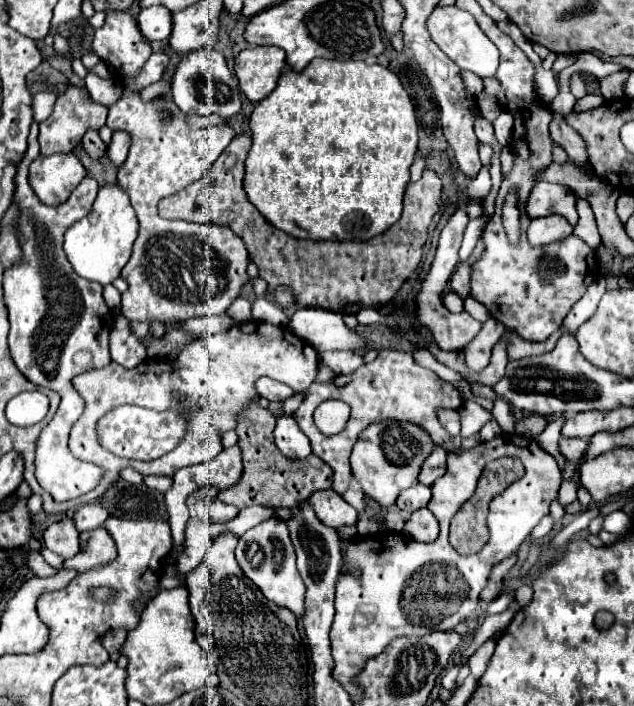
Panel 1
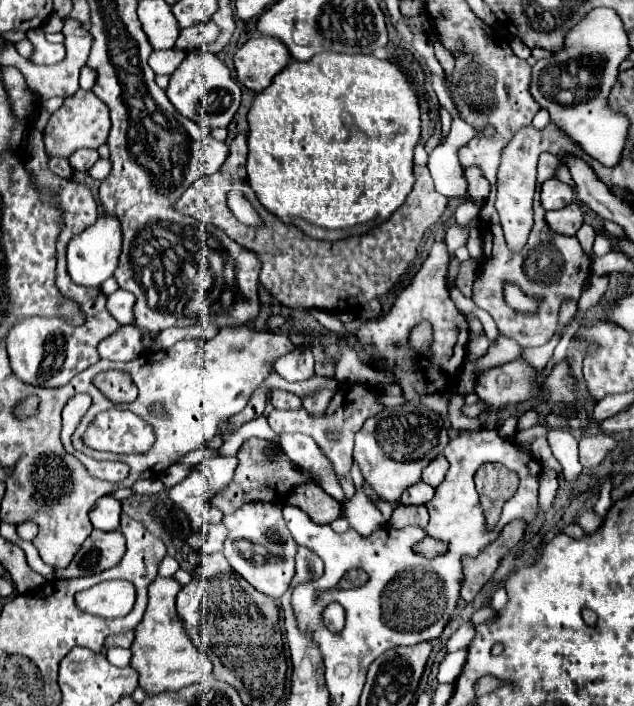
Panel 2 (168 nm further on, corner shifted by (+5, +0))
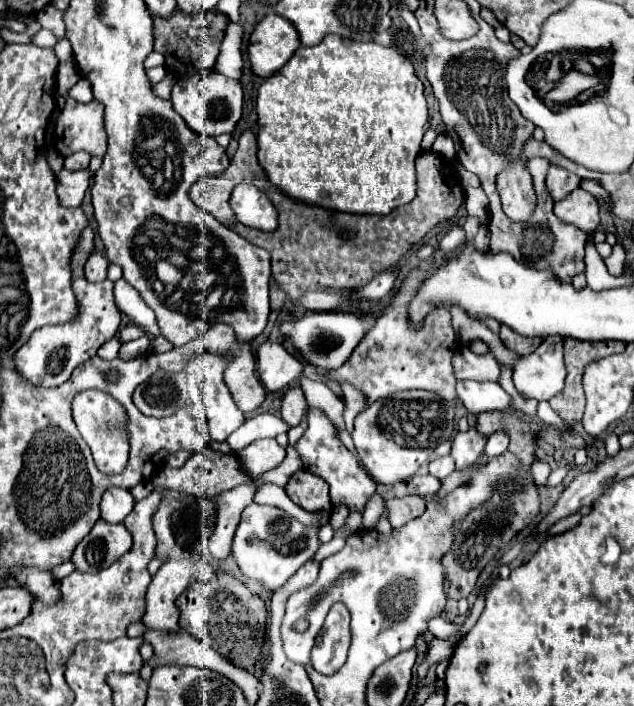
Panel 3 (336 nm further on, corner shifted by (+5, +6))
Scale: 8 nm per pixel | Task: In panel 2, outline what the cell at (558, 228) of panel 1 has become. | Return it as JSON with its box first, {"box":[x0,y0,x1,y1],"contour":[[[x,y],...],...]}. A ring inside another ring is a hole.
{"box":[546,200,586,236],"contour":[[[574,200],[570,206],[564,206],[554,212],[546,212],[546,222],[554,232],[574,236],[578,228],[584,224],[584,212],[586,208],[582,206],[582,202]]]}

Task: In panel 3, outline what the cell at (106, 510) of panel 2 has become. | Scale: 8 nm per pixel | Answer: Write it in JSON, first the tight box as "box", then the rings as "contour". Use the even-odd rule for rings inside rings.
{"box":[100,488,134,522],"contour":[[[110,488],[104,492],[100,502],[100,516],[106,522],[122,522],[134,508],[134,498],[130,490],[124,488]]]}

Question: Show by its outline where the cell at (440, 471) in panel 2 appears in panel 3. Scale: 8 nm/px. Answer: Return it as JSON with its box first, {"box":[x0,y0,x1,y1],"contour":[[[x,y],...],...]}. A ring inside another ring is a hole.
{"box":[428,456,454,480],"contour":[[[450,456],[444,458],[436,458],[428,464],[428,470],[432,476],[436,476],[438,480],[444,480],[446,476],[450,476],[454,472],[454,460]]]}

